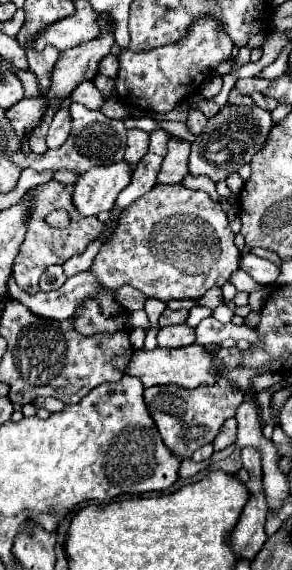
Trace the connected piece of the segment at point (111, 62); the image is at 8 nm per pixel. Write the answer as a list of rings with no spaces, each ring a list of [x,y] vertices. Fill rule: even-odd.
[[[105,55],[101,61],[99,61],[99,73],[105,75],[105,77],[117,77],[117,71],[119,71],[119,61],[115,55]]]

